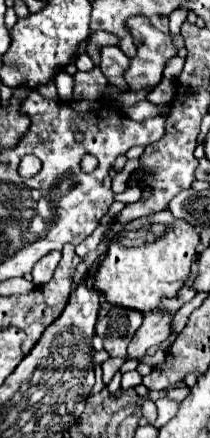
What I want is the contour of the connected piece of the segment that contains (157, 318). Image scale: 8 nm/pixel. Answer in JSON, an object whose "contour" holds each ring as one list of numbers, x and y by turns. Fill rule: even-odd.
{"contour":[[161,312,145,314,143,324,129,342,127,360,143,358,151,346,159,346,161,342,165,342,167,336,171,334,171,318,173,314,161,314]]}

